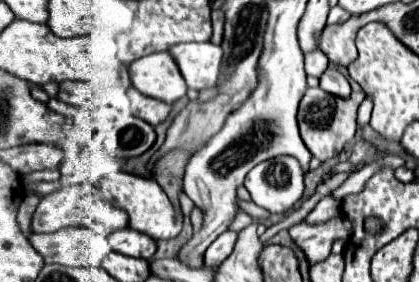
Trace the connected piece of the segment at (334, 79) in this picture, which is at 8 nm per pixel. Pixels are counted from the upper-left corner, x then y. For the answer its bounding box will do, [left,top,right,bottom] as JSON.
[319,68,351,98]

